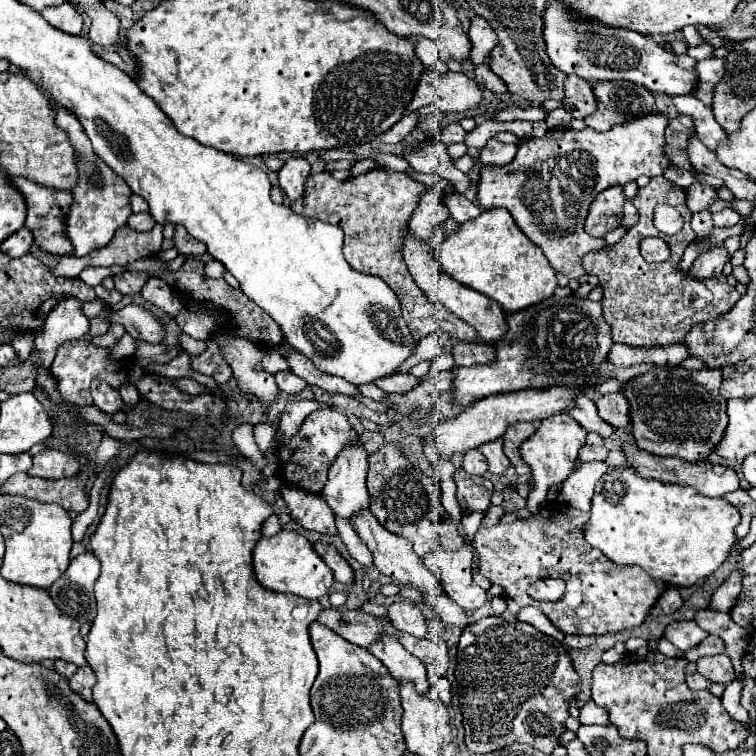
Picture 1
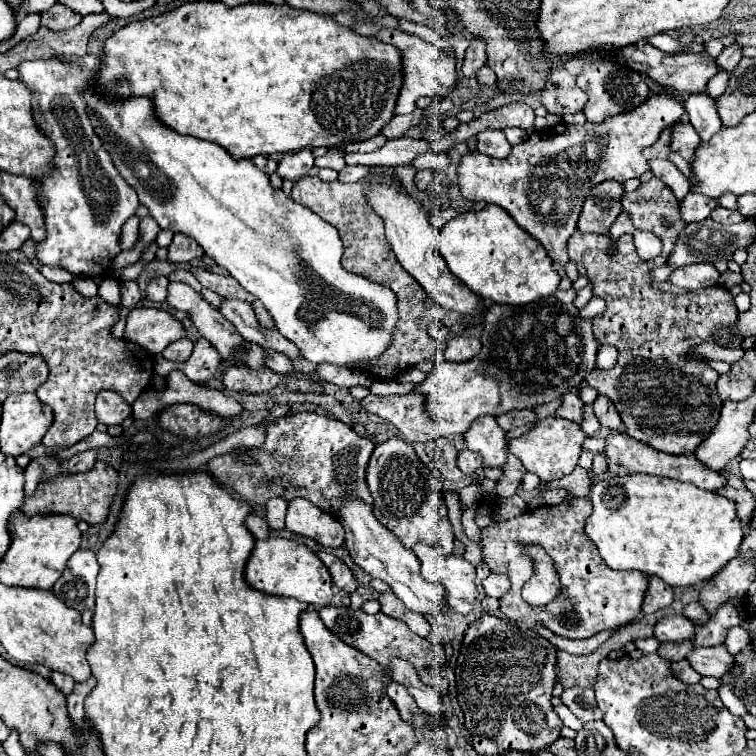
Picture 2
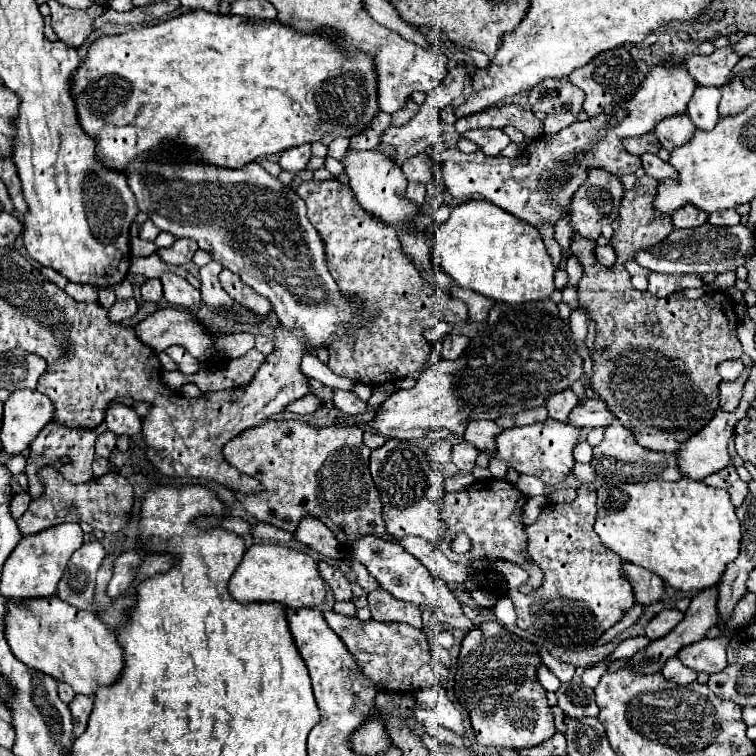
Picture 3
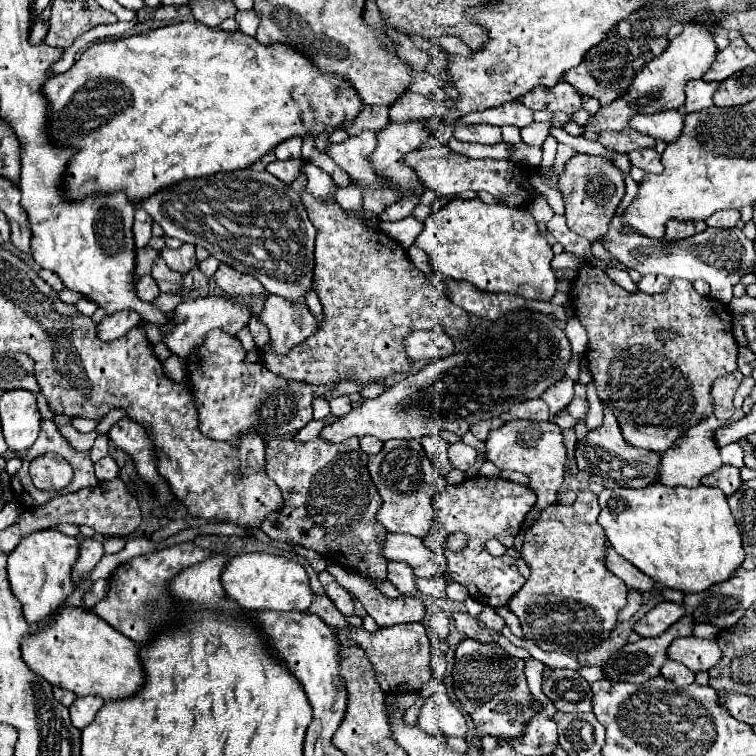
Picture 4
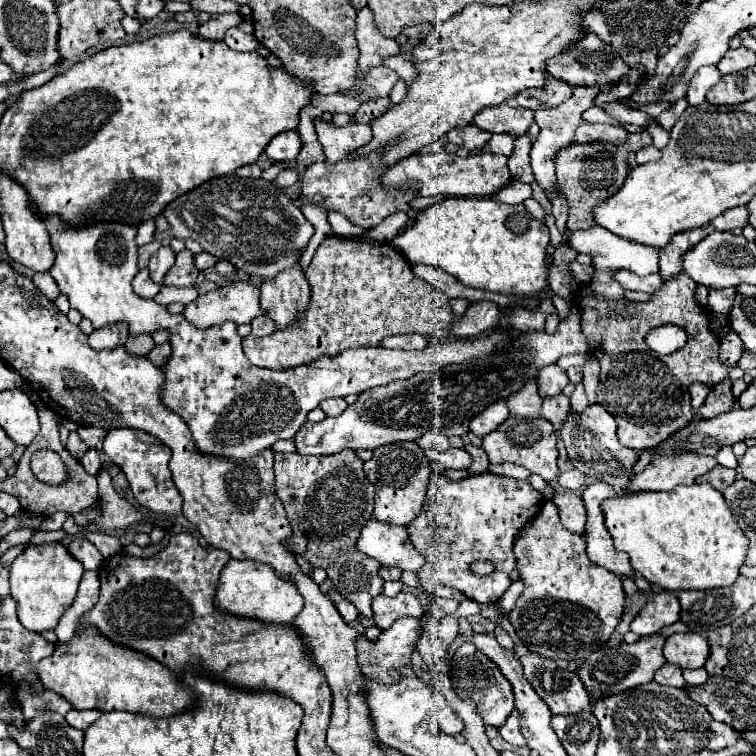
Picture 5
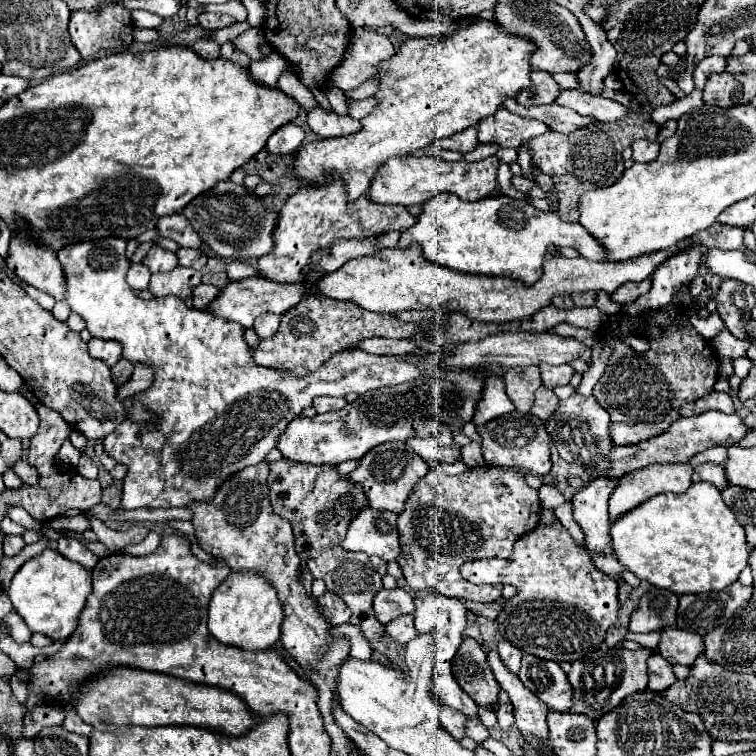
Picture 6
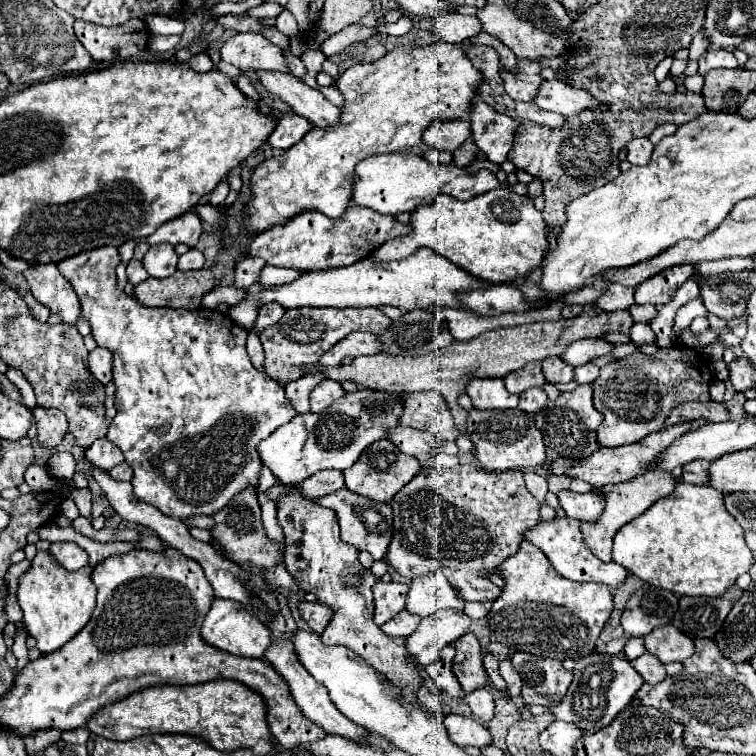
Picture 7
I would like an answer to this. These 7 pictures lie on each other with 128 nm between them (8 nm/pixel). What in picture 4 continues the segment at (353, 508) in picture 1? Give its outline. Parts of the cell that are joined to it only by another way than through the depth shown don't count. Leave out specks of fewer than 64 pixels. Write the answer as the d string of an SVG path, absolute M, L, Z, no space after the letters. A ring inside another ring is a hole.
M388 562L388 580L404 594L416 592L414 586L414 572L404 562ZM456 612L456 614L454 614L454 620L456 620L458 632L466 634L468 638L478 640L480 644L492 644L492 646L496 644L496 640L490 636L490 632L484 630L484 628L478 624L478 620L474 620L470 614L466 614L466 612Z

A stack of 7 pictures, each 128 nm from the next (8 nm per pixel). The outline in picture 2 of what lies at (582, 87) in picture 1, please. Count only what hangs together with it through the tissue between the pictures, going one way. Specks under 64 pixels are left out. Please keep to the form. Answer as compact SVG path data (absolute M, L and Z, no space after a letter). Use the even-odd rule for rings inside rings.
M554 68L548 84L540 90L540 104L550 114L576 114L584 108L586 94L576 86L576 78L566 68Z

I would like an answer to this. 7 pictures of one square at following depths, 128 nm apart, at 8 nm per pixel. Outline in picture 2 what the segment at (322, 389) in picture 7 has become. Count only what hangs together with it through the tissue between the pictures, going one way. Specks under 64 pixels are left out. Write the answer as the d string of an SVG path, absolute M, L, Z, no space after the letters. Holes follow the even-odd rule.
M410 392L404 396L376 396L368 394L360 400L362 408L370 414L376 414L388 422L392 422L404 440L408 442L430 442L438 438L436 424L426 412L424 396Z

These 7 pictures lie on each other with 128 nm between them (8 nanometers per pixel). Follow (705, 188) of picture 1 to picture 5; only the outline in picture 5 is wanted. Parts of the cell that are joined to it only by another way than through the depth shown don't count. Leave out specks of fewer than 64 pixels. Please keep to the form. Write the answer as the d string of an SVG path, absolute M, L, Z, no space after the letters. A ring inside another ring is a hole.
M696 228L692 232L680 232L670 240L670 244L666 248L660 250L659 273L664 281L670 280L672 276L682 272L680 260L684 256L684 252L688 252L688 248L694 248L704 236L708 236L708 232L704 228Z

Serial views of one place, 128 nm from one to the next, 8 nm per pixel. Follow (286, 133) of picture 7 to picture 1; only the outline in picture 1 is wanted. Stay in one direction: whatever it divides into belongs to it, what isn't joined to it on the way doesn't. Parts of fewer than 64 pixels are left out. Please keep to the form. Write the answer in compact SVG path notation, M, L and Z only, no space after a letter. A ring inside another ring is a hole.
M302 156L288 158L284 166L278 170L278 180L280 188L286 192L290 200L298 200L304 194L304 180L310 174L310 164Z

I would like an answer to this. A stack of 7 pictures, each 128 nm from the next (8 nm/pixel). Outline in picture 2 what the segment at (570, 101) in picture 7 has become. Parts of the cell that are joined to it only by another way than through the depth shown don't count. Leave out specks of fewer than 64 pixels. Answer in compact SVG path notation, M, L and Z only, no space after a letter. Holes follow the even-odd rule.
M676 122L670 128L670 148L672 152L678 152L684 160L692 160L696 146L700 144L700 136L688 122Z

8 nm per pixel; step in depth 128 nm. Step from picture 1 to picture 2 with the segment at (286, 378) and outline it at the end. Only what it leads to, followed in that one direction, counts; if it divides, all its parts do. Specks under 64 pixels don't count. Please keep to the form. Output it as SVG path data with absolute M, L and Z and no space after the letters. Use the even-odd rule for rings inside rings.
M282 352L270 354L268 360L266 360L266 364L268 364L270 370L274 370L274 372L278 372L278 374L288 374L288 372L292 372L292 362L286 360L286 356L284 356Z

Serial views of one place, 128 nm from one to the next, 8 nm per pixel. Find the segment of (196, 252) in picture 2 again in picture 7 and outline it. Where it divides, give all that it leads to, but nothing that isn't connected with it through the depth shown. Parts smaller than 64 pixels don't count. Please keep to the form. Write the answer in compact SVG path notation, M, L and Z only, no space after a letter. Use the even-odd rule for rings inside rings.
M212 270L174 272L168 278L148 278L134 286L134 298L146 306L170 306L184 310L202 308L202 298L216 286Z

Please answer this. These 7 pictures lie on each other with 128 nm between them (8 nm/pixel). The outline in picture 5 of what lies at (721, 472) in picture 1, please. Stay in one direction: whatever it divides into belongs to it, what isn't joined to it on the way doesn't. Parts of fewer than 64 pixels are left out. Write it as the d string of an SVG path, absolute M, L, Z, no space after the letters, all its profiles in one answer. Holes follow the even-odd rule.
M588 406L584 412L576 416L570 412L568 420L560 426L560 438L566 446L568 460L574 464L574 468L584 472L590 480L608 482L610 486L616 486L618 492L624 490L624 486L628 486L632 466L638 460L638 454L630 448L624 448L618 442L616 420L602 406Z

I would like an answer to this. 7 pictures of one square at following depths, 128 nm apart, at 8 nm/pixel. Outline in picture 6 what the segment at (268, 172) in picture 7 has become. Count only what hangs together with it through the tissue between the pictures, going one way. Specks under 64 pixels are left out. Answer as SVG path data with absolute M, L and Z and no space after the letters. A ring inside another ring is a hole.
M478 20L470 24L468 28L462 28L460 32L452 36L442 38L410 38L406 40L400 50L378 64L378 90L374 98L378 100L378 106L364 116L360 132L352 136L342 138L322 138L316 142L308 142L296 150L294 158L294 178L302 182L302 186L324 186L334 182L334 174L340 176L344 182L348 200L358 200L372 182L372 176L380 164L384 164L392 156L408 156L414 150L420 150L428 144L432 144L438 138L452 136L456 132L462 132L464 128L476 126L482 118L494 114L504 98L516 96L522 88L530 86L530 52L534 50L532 42L510 36L502 32L492 20Z

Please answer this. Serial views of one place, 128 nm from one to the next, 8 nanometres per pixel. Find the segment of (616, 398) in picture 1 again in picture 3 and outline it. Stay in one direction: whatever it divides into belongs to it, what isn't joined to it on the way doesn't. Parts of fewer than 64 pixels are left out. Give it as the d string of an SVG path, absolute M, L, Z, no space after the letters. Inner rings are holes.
M586 398L572 408L568 422L576 428L592 428L592 426L608 426L614 420L614 414L606 408L604 400Z

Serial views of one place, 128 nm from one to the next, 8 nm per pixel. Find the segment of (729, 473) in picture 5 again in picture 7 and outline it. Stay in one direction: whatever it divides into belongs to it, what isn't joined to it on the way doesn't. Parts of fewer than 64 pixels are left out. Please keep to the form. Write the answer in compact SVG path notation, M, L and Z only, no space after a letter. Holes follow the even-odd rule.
M692 460L682 466L682 482L688 484L708 484L708 460Z

